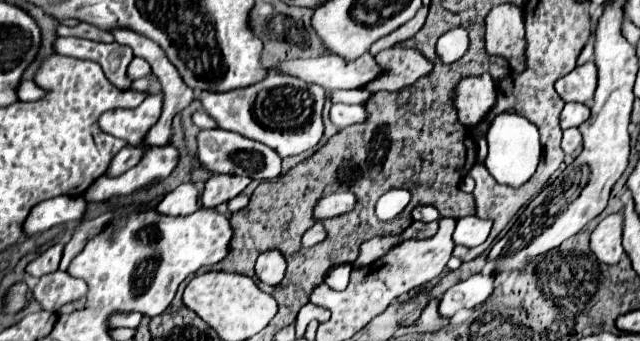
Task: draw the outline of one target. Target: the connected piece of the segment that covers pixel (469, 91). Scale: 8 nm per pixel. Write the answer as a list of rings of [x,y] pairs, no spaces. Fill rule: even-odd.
[[[491,75],[465,77],[457,83],[453,93],[453,107],[457,109],[459,121],[467,127],[473,127],[483,121],[489,109],[495,103],[495,83]]]

